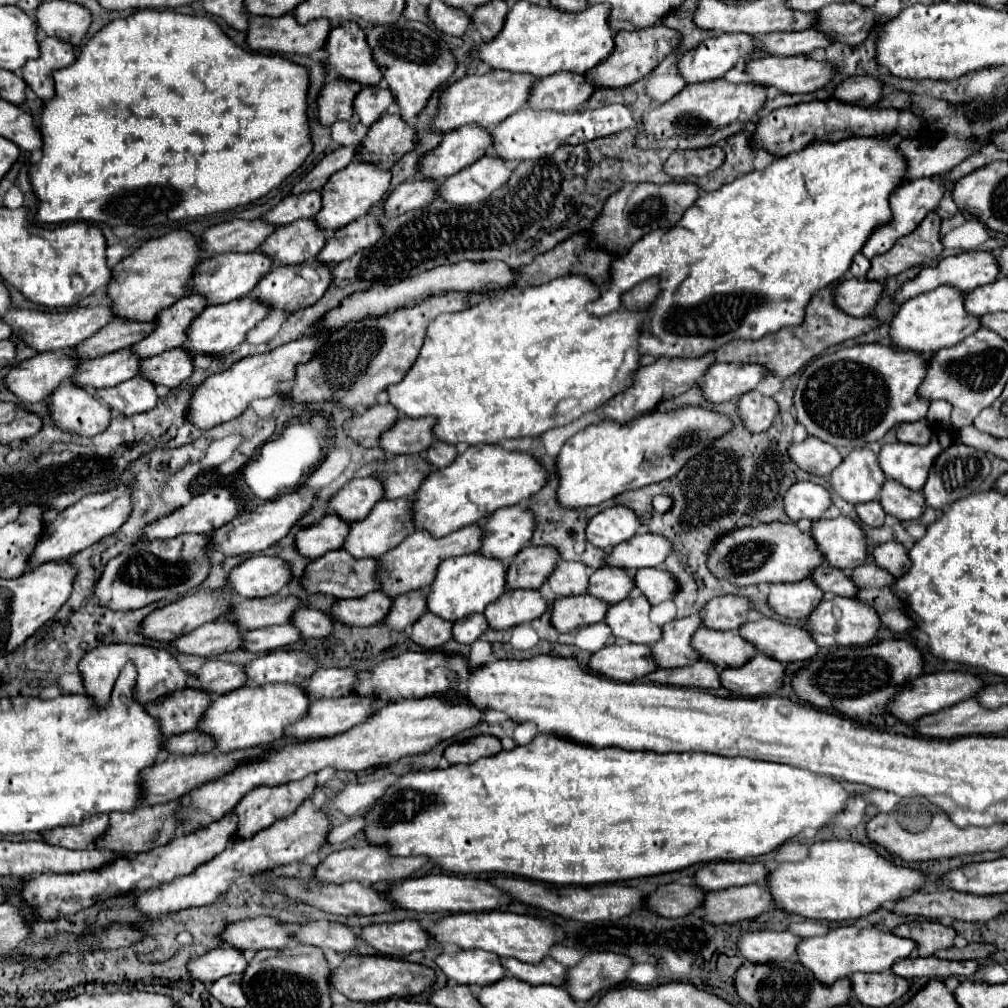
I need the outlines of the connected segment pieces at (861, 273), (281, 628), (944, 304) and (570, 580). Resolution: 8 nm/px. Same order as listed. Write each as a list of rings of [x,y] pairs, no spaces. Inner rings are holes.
[[[857,253],[853,259],[853,265],[851,265],[851,275],[857,279],[863,279],[867,275],[869,267],[871,267],[871,261],[867,257],[863,257],[863,253]]]
[[[289,623],[287,625],[275,625],[275,627],[267,627],[267,629],[247,631],[245,633],[245,649],[253,651],[253,653],[275,651],[279,647],[293,645],[299,639],[301,639],[301,633],[293,625],[289,625]]]
[[[941,285],[929,293],[917,295],[901,305],[891,323],[891,343],[897,349],[911,349],[917,353],[937,353],[943,347],[957,345],[971,333],[979,331],[979,317],[969,315],[963,307],[965,293],[953,285]]]
[[[559,561],[557,569],[547,579],[557,597],[571,597],[587,593],[589,567],[581,561]]]

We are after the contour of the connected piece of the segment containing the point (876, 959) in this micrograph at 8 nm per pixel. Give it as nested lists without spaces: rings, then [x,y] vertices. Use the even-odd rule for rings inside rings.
[[[839,925],[825,935],[801,939],[801,943],[797,945],[797,955],[803,967],[811,969],[811,973],[815,973],[815,977],[825,985],[831,985],[833,981],[841,977],[849,977],[855,971],[863,971],[863,973],[889,971],[895,961],[911,957],[915,947],[917,945],[911,939],[903,939],[893,933],[881,933],[875,927]]]

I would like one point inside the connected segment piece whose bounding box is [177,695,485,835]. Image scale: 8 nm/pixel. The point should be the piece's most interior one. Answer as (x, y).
(409, 726)

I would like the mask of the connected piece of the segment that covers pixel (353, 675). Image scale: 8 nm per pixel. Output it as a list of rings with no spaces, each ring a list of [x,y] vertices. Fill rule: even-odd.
[[[317,669],[317,673],[309,679],[307,693],[311,699],[321,697],[343,697],[353,693],[357,685],[359,671],[355,669]]]

